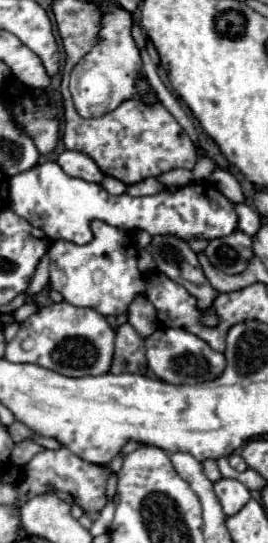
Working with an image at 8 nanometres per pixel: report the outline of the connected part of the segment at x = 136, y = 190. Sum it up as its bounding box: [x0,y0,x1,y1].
[127,177,165,197]

